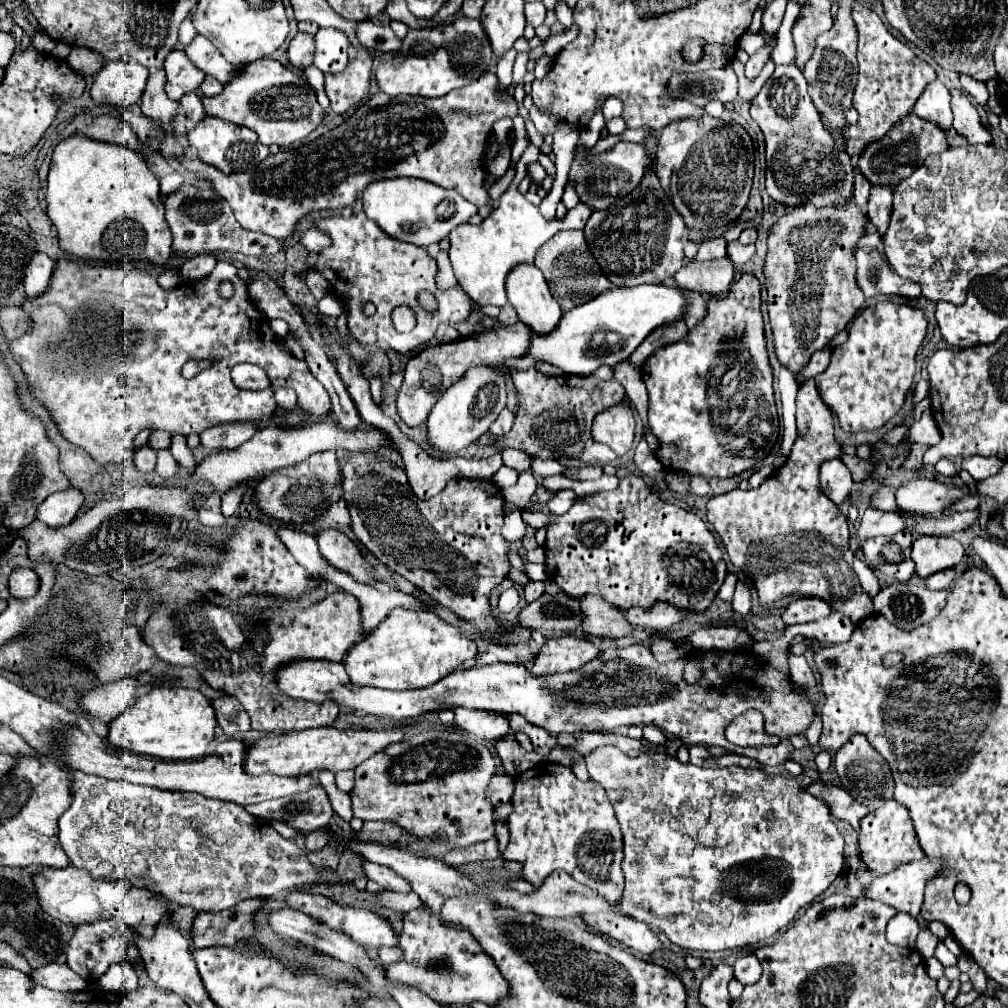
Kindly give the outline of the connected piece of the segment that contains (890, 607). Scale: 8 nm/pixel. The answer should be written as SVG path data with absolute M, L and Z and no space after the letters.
M913 577L907 583L883 587L873 605L875 613L883 615L889 623L911 631L935 619L945 607L945 599L947 591L931 591L919 577Z

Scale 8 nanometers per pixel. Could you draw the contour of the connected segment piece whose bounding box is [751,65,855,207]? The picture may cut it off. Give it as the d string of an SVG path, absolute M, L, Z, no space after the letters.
M779 65L769 81L763 85L759 95L751 103L751 117L761 127L765 137L765 151L767 151L767 193L775 199L775 193L803 193L801 199L809 197L811 203L823 207L833 203L847 203L851 201L853 193L853 163L851 157L843 147L833 143L833 137L825 131L817 109L813 107L807 81L795 65Z

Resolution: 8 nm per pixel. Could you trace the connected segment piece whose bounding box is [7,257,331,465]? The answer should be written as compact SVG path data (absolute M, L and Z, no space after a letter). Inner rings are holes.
M59 259L55 263L55 269L53 269L53 277L51 277L51 283L47 287L45 293L33 297L33 299L25 299L21 309L29 315L29 331L13 341L7 341L15 361L21 365L25 377L27 377L27 383L29 383L29 389L31 389L31 395L49 411L51 419L55 421L57 425L57 431L59 435L69 441L71 445L77 445L81 449L85 449L99 465L113 465L113 463L123 463L127 459L133 457L133 439L139 431L143 429L149 429L149 431L155 431L155 429L163 429L163 431L169 431L169 433L179 433L179 435L191 435L191 433L203 433L205 429L209 427L215 427L215 425L223 425L223 423L253 423L257 427L261 427L265 421L269 421L273 417L273 413L277 411L275 407L275 399L273 399L273 391L279 389L279 387L291 387L297 391L297 405L309 413L309 415L315 415L317 419L325 419L329 417L331 413L331 397L329 393L325 391L325 387L311 375L309 367L305 361L293 357L291 353L287 353L281 345L279 345L279 337L271 331L269 327L269 319L265 315L261 315L261 311L253 305L249 293L247 293L247 285L243 283L243 279L239 277L239 269L229 263L229 261L223 261L219 259L217 261L217 267L213 269L213 273L209 273L207 277L203 279L197 279L197 281L187 281L183 283L181 287L175 287L175 289L163 289L159 283L157 283L157 275L149 269L141 269L141 267L107 267L107 265L89 265L89 263L77 263L77 261L71 261L71 259ZM223 279L229 279L233 285L235 285L235 295L231 299L223 299L219 295L219 283ZM189 359L195 359L195 361L201 361L201 359L209 359L211 365L207 369L203 369L197 377L193 379L185 379L181 375L181 369L183 365L189 361ZM237 363L253 363L253 365L259 365L261 369L265 369L271 385L267 389L261 389L261 391L249 391L249 389L239 389L233 385L231 381L231 369L233 365Z

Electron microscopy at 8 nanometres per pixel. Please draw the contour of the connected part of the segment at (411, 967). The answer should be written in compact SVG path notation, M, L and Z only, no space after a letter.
M413 909L405 915L399 947L403 949L403 961L387 967L387 979L391 983L415 987L445 1005L483 1001L493 1007L493 1003L505 995L505 979L501 979L493 959L477 947L477 941L465 929L449 927L429 911Z

